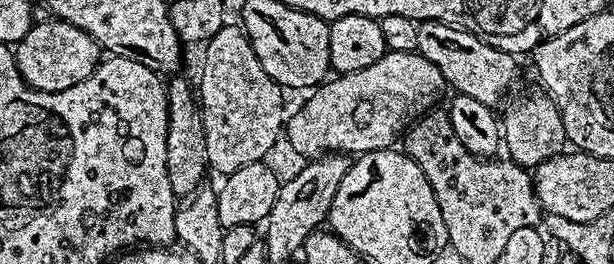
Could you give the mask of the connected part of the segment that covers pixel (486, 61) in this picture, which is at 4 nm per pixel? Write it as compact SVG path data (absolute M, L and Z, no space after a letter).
M420 22L417 51L429 61L433 61L437 69L441 69L444 84L450 90L452 87L452 92L473 97L492 108L504 102L503 94L514 85L515 78L519 75L520 60L516 56L488 43L482 43L473 33L461 27L452 27L449 23Z

